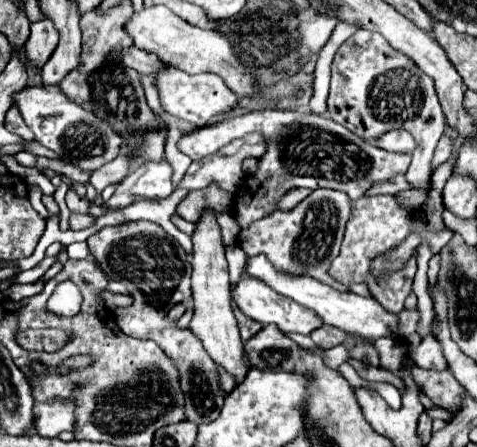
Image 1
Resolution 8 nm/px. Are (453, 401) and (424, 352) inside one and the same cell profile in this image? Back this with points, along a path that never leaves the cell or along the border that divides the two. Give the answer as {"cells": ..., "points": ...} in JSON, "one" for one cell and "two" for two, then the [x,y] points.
{"cells":"two","points":[[410,360],[412,360],[412,362],[415,362],[419,367],[422,367],[423,369],[437,371],[447,369]]}

